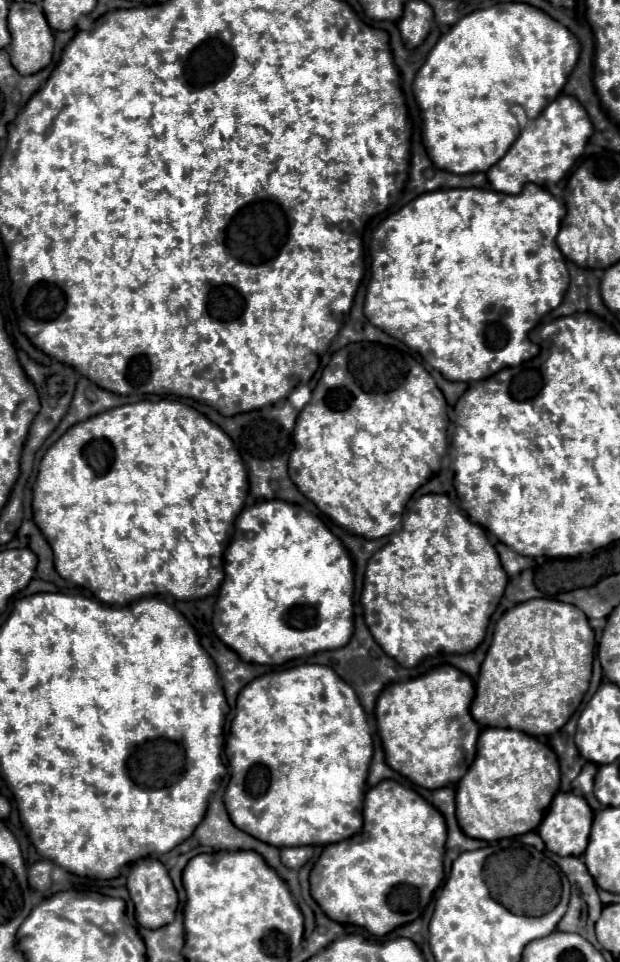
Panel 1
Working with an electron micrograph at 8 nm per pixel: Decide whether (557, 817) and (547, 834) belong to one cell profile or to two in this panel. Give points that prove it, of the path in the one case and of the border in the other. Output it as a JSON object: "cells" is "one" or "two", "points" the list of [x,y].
{"cells":"one","points":[[545,831]]}

